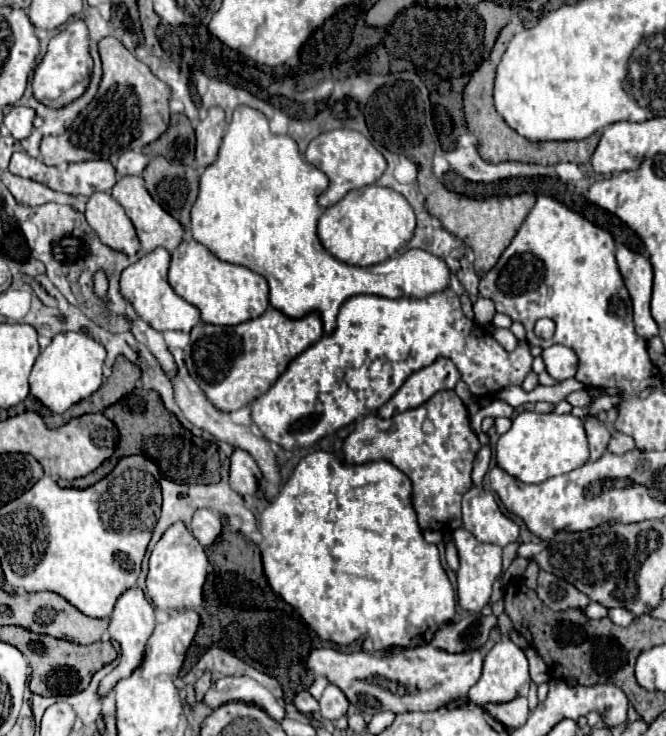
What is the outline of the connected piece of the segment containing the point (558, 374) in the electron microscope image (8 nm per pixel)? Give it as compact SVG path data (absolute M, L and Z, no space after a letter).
M560 344L544 348L542 360L546 364L546 372L558 382L562 382L566 378L574 378L576 370L578 370L578 356L570 348L560 346Z

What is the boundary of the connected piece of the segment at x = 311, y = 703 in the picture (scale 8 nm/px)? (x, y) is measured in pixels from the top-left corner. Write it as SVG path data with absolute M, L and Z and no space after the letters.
M298 692L294 696L294 706L304 712L304 714L314 714L318 712L318 702L310 696L310 692Z

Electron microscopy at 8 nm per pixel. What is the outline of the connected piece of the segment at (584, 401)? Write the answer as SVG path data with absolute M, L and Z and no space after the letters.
M578 390L578 392L572 392L568 398L566 398L572 406L580 406L580 408L586 408L590 404L590 396L586 390Z

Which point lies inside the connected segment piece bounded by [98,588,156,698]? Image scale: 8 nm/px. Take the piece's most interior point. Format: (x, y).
(132, 622)

